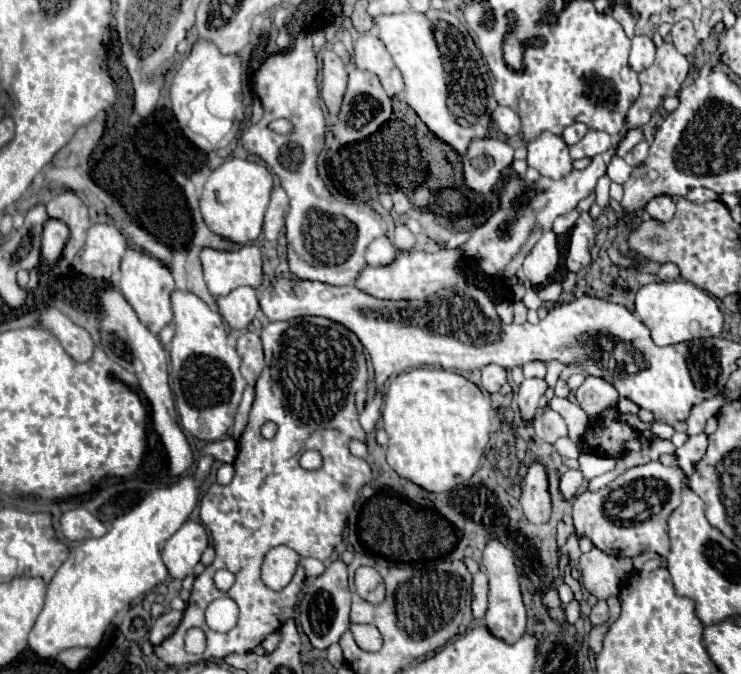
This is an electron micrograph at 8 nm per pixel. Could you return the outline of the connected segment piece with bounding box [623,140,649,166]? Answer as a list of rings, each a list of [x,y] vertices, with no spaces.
[[[643,140],[643,142],[639,142],[631,152],[627,152],[623,158],[625,158],[625,162],[627,162],[629,166],[639,166],[639,164],[647,158],[647,152],[649,152],[649,146],[647,146],[647,142]]]

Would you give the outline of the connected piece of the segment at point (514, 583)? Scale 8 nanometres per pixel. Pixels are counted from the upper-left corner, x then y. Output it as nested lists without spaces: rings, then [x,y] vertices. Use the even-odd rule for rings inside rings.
[[[491,538],[483,550],[483,566],[489,576],[489,610],[485,614],[485,626],[499,638],[507,642],[515,642],[521,638],[527,626],[527,612],[519,588],[519,566],[513,550],[501,544],[497,538]]]

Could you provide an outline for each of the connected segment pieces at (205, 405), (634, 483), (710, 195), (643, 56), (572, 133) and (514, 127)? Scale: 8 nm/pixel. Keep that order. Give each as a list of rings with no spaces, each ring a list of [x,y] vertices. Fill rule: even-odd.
[[[175,290],[171,296],[175,336],[171,342],[171,388],[175,406],[181,416],[181,426],[205,442],[219,440],[229,426],[233,426],[235,412],[245,390],[245,380],[239,372],[241,358],[233,346],[229,346],[223,318],[211,310],[203,300],[187,290]],[[207,426],[209,432],[201,434],[199,428]]]
[[[647,462],[621,474],[599,492],[583,492],[573,500],[573,524],[577,538],[589,538],[599,550],[633,558],[641,552],[657,552],[669,556],[671,544],[667,536],[667,518],[681,504],[681,484],[685,472],[679,466],[663,466]]]
[[[693,188],[689,194],[687,194],[687,200],[695,202],[695,204],[703,204],[707,200],[717,200],[719,196],[707,188]]]
[[[633,36],[633,46],[631,46],[631,56],[629,64],[633,70],[641,72],[649,68],[655,60],[655,44],[649,36]]]
[[[577,122],[577,124],[567,126],[567,128],[563,130],[561,138],[565,140],[565,144],[567,144],[567,146],[573,146],[573,144],[577,144],[577,142],[585,136],[585,132],[587,132],[587,126],[585,126],[585,124],[581,124],[581,122]]]
[[[497,106],[497,108],[493,110],[491,118],[493,118],[493,122],[497,122],[497,128],[499,128],[503,134],[507,134],[509,138],[519,134],[519,126],[521,126],[521,122],[519,122],[519,116],[517,116],[511,108]]]

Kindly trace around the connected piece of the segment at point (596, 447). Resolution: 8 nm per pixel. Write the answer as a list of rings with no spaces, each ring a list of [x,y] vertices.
[[[615,404],[603,408],[595,422],[589,422],[583,442],[591,454],[619,458],[625,454],[625,442],[639,438],[639,432],[619,418]]]

